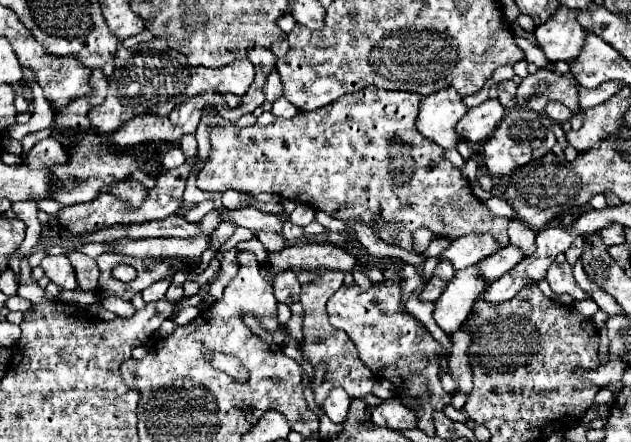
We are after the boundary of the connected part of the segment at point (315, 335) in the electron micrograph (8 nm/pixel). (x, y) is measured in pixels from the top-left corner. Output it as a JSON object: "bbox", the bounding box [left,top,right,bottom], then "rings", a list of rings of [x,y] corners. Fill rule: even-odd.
{"bbox":[300,271,374,403],"rings":[[[324,271],[318,277],[316,283],[302,285],[302,293],[300,293],[300,303],[304,305],[304,313],[306,313],[304,315],[304,343],[302,343],[302,353],[306,355],[306,359],[310,363],[326,361],[326,379],[314,391],[318,403],[334,387],[342,387],[350,397],[364,397],[364,395],[370,393],[370,389],[374,385],[374,375],[370,373],[370,369],[366,369],[366,365],[362,365],[352,339],[344,331],[338,331],[338,329],[334,329],[330,325],[328,315],[324,311],[324,303],[320,303],[320,285],[342,285],[342,283],[344,283],[344,273],[342,271]],[[320,347],[324,351],[320,351]]]}

